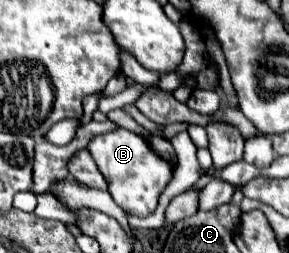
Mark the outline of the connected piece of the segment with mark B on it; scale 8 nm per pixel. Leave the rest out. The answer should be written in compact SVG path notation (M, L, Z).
M115 128L107 134L95 136L95 140L91 140L87 150L91 152L97 168L101 170L103 178L107 180L109 194L127 214L145 218L155 212L157 200L159 200L163 188L173 178L173 168L171 168L171 164L161 160L161 156L155 156L155 152L151 152L151 148L147 148L147 142L141 136L137 136L125 128Z

